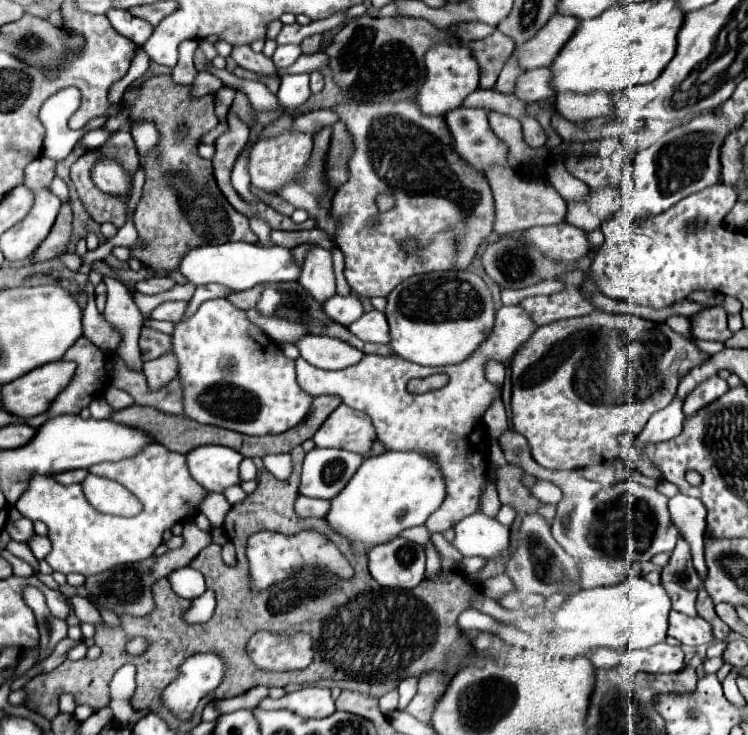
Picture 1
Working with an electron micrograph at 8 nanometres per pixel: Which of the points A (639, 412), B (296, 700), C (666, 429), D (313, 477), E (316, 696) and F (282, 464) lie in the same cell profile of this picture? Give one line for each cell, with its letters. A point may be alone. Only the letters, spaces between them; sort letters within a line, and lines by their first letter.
A
B E
C
D
F

